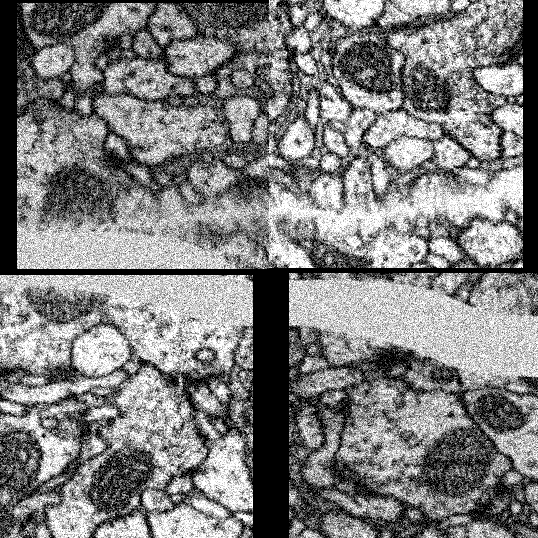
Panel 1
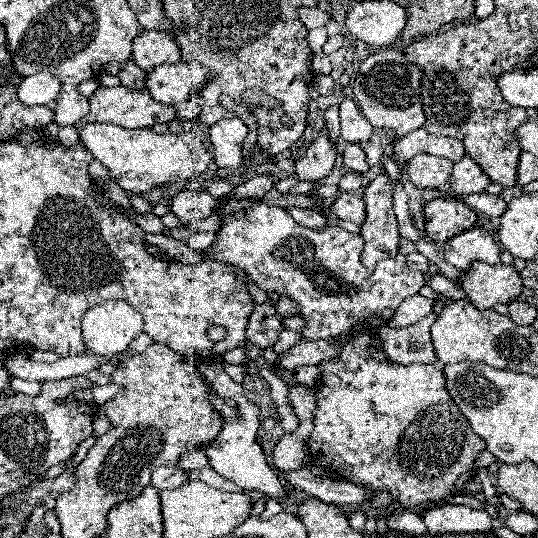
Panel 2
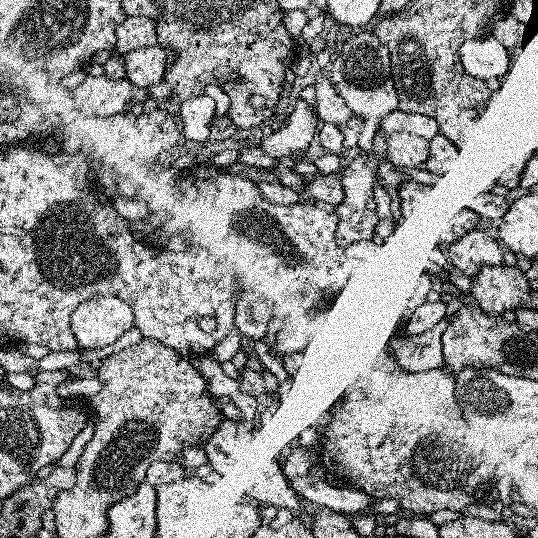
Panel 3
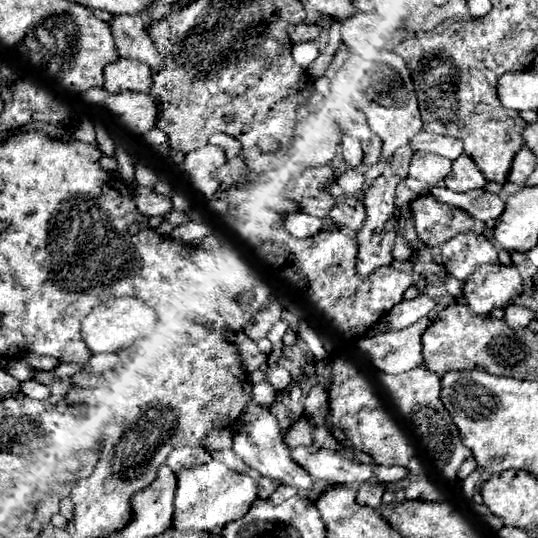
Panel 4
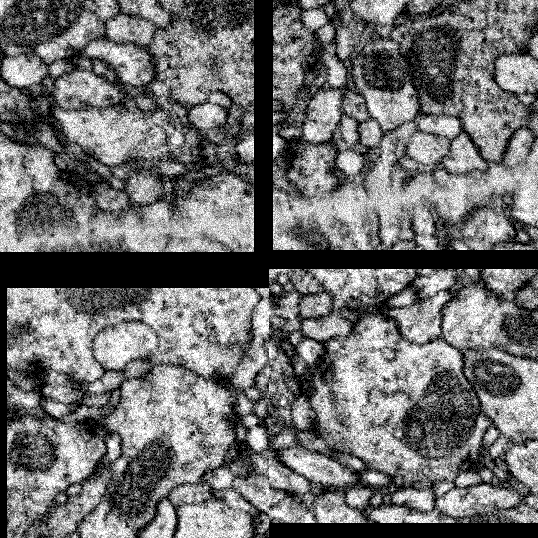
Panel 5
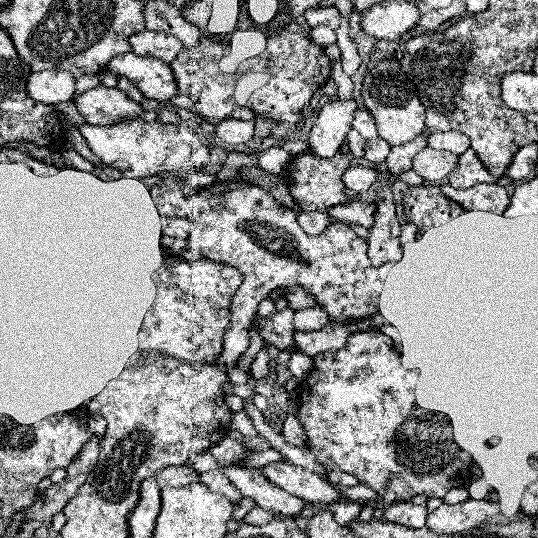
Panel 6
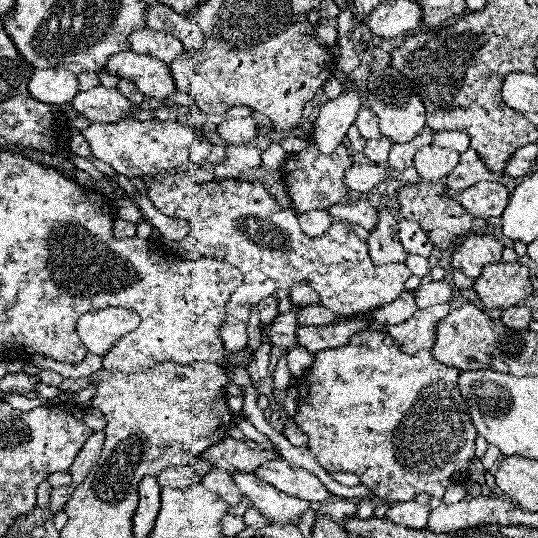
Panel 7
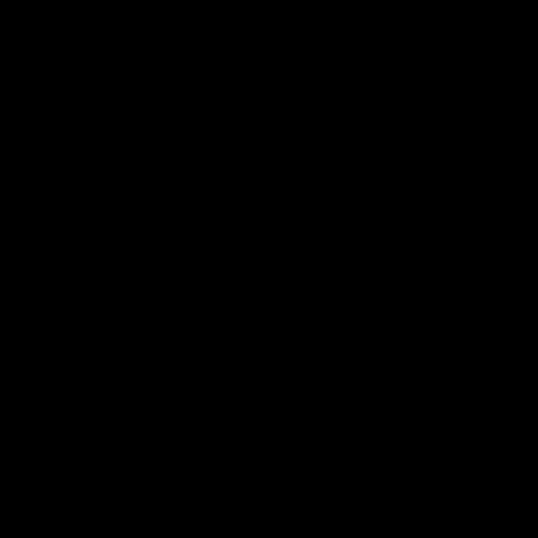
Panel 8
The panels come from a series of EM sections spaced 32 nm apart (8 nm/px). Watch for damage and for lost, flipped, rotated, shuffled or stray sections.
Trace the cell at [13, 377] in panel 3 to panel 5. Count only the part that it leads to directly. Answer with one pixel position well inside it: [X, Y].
[55, 409]

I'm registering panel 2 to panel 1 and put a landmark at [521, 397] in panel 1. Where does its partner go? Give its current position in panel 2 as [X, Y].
[497, 371]

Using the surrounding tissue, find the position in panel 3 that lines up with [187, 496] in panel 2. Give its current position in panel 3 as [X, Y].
[182, 493]

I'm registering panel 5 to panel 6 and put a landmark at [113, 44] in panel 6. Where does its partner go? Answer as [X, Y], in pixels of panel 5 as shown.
[88, 28]

